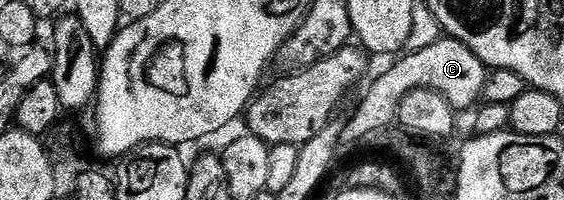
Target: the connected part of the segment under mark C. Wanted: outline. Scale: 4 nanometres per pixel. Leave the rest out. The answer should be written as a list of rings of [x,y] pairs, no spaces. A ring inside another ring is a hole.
[[[449,35],[439,37],[432,47],[424,51],[406,53],[399,56],[391,69],[386,69],[370,85],[370,90],[362,97],[358,110],[350,117],[350,122],[342,125],[341,144],[358,145],[369,137],[377,138],[395,124],[398,115],[398,104],[417,89],[431,89],[448,99],[456,111],[473,110],[482,101],[482,92],[486,86],[488,67],[464,43]]]

